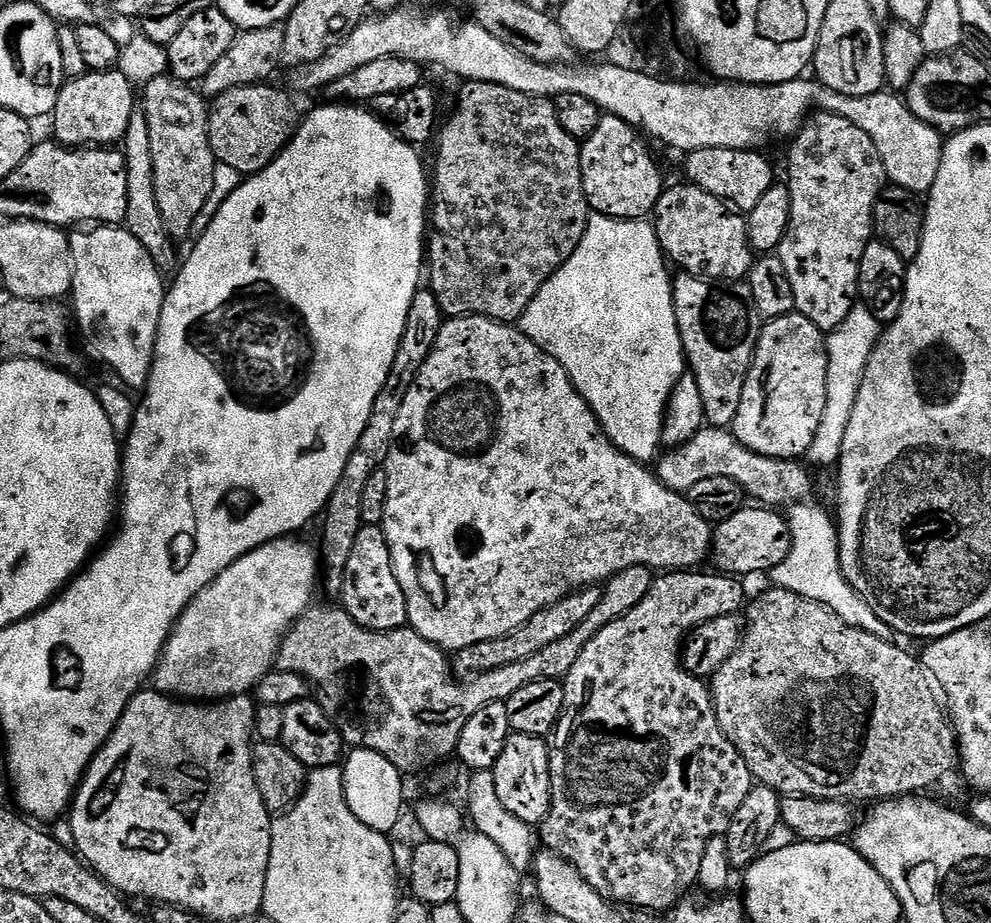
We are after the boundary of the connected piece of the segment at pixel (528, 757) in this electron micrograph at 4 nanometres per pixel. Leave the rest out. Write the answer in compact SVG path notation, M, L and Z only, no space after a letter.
M513 732L508 737L506 747L502 749L498 762L491 769L499 801L506 806L510 814L531 826L543 824L546 814L550 814L552 783L550 782L549 747L547 739Z

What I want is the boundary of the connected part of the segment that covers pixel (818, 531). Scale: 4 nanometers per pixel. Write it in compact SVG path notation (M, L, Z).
M812 503L791 505L789 512L792 513L787 513L786 516L792 535L790 554L786 554L783 562L772 568L771 583L777 588L785 588L802 598L826 606L831 612L838 614L842 622L860 628L866 634L874 634L874 638L882 638L882 642L890 642L898 646L898 650L915 653L917 637L907 636L886 626L886 622L882 622L882 618L878 618L867 602L856 593L854 586L848 584L844 572L840 569L840 533L837 521L828 517L826 509Z

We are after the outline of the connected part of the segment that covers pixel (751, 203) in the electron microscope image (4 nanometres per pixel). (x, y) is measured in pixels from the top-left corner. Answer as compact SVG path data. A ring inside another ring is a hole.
M711 148L710 150L694 150L687 153L684 172L687 183L695 188L706 190L706 194L714 194L714 198L723 200L741 214L747 214L758 206L759 200L770 190L774 183L772 164L764 157L763 151L750 149L730 150L729 148Z

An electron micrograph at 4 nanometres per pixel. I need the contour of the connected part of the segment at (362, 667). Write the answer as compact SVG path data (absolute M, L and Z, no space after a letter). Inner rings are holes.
M630 566L616 572L600 588L598 606L594 606L594 611L571 634L566 634L566 638L558 638L558 642L538 650L538 654L530 658L522 658L522 662L510 662L501 668L483 672L481 676L471 677L467 682L461 682L454 675L444 649L426 642L426 638L422 638L411 626L393 632L371 632L358 626L358 622L354 622L354 618L350 618L350 614L340 606L312 606L307 612L303 612L292 624L292 629L284 635L280 653L276 655L275 667L281 672L303 676L308 681L322 710L326 710L328 717L336 723L336 729L342 734L345 745L382 754L386 762L394 762L401 774L424 774L443 765L448 760L447 756L451 757L455 753L462 726L466 726L466 722L470 722L470 718L474 718L474 714L478 714L482 706L506 702L514 694L518 694L522 686L530 686L530 682L563 681L574 662L578 662L578 654L586 650L586 642L590 642L590 638L594 638L598 630L622 618L622 614L630 614L630 610L634 610L634 606L638 606L638 602L646 598L653 579L653 569L642 566Z

